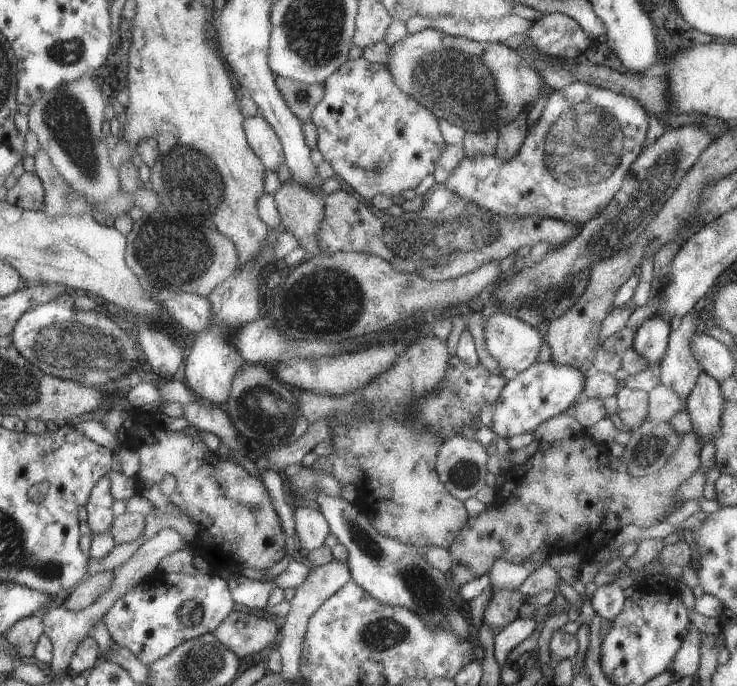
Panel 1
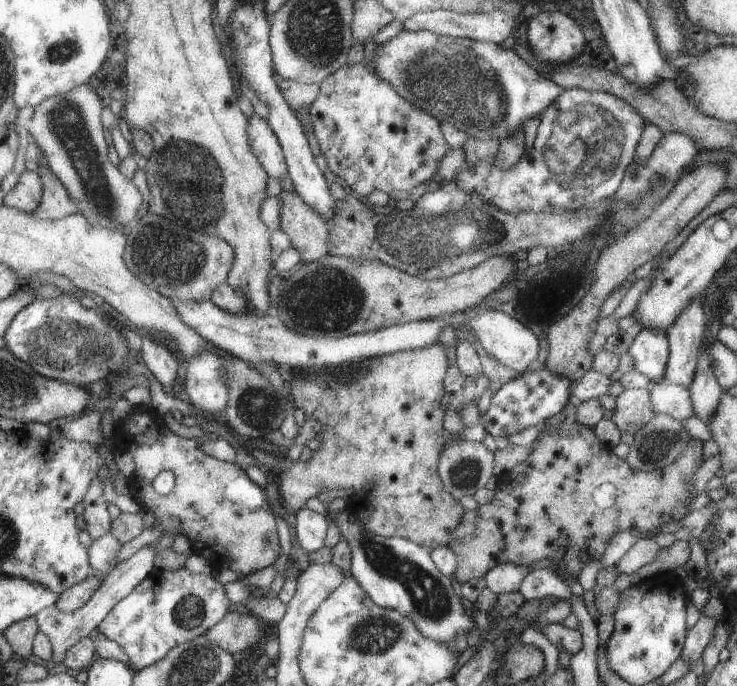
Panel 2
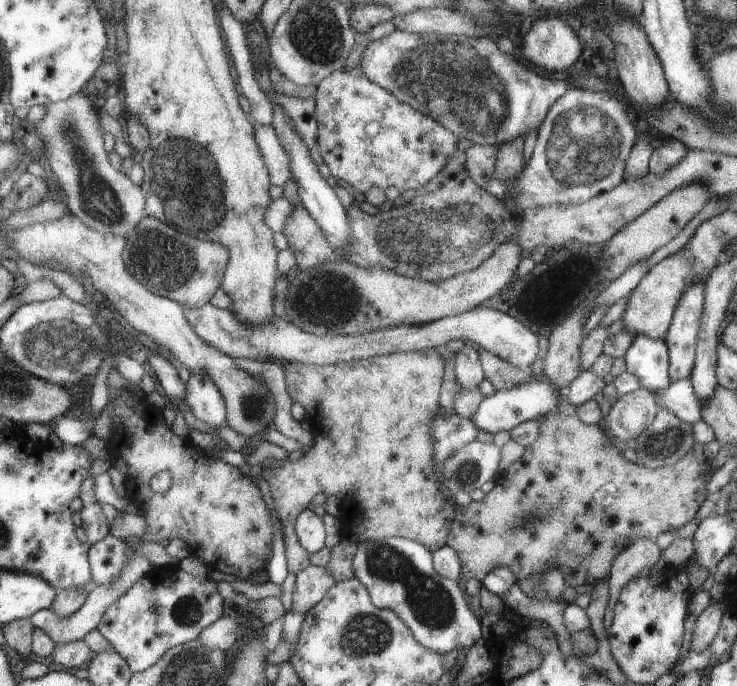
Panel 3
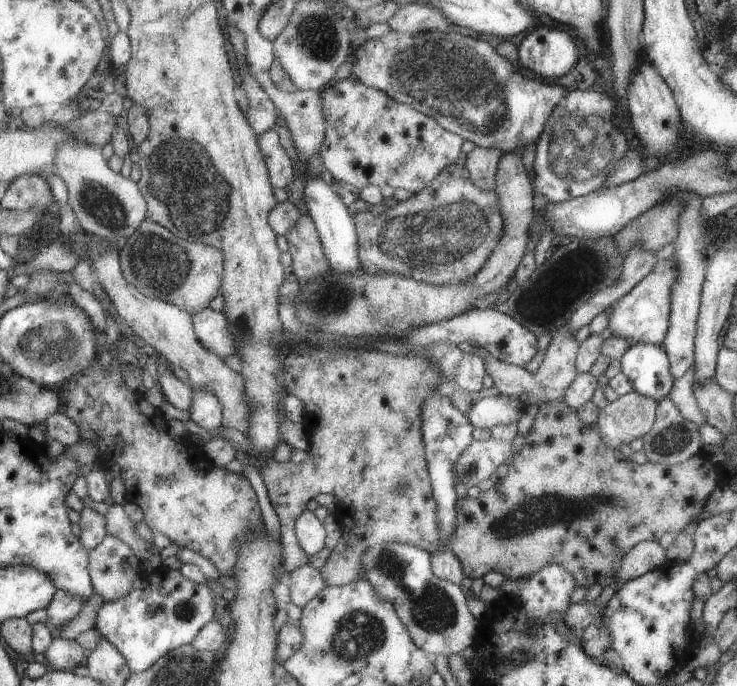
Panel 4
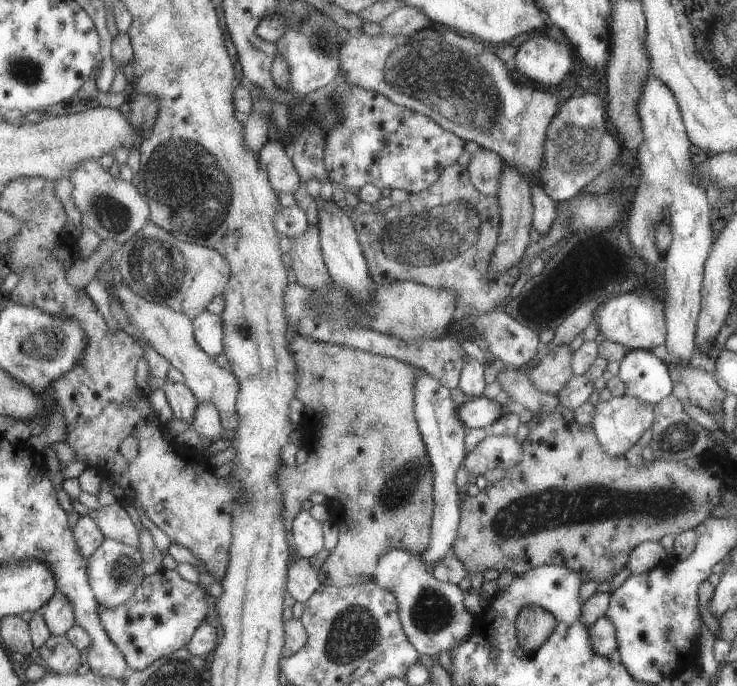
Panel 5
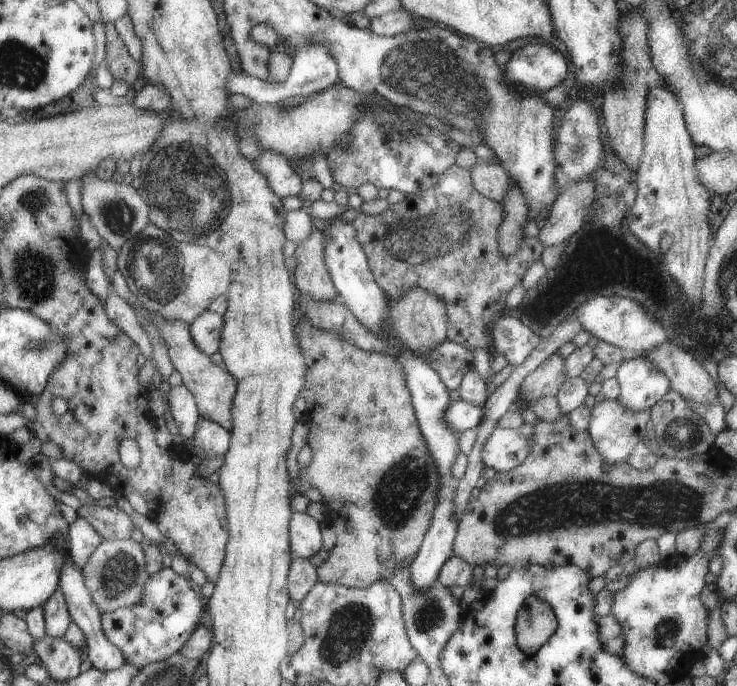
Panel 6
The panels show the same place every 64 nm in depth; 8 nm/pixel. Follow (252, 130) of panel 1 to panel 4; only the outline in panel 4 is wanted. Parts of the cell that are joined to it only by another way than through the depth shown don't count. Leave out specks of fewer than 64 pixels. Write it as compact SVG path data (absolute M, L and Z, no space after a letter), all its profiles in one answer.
M274 127L270 128L268 132L264 132L258 138L258 142L266 162L269 163L270 178L273 181L274 188L280 188L280 190L282 188L287 189L287 186L292 184L294 180L295 170L293 162L282 147Z

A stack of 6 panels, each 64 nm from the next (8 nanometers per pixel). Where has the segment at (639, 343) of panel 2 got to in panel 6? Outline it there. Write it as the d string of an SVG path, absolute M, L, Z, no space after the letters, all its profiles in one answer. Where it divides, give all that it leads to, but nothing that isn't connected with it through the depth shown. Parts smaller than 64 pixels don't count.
M640 354L622 361L615 377L620 386L620 396L618 396L617 400L624 404L626 410L632 410L632 412L634 412L634 410L638 412L638 410L651 409L666 392L671 390L668 376L666 376L664 372L658 372L658 370Z

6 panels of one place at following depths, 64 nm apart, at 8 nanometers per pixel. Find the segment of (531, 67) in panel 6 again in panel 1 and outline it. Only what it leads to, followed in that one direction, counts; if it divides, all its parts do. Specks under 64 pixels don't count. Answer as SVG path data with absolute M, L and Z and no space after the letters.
M547 13L534 21L528 36L539 56L572 60L586 52L590 38L578 22L564 13Z

